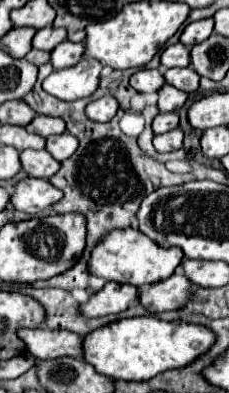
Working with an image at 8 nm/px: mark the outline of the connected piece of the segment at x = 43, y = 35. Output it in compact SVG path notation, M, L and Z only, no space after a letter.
M45 27L37 31L37 37L33 37L33 47L43 49L43 51L53 51L61 41L67 39L65 29L55 29L55 27Z

